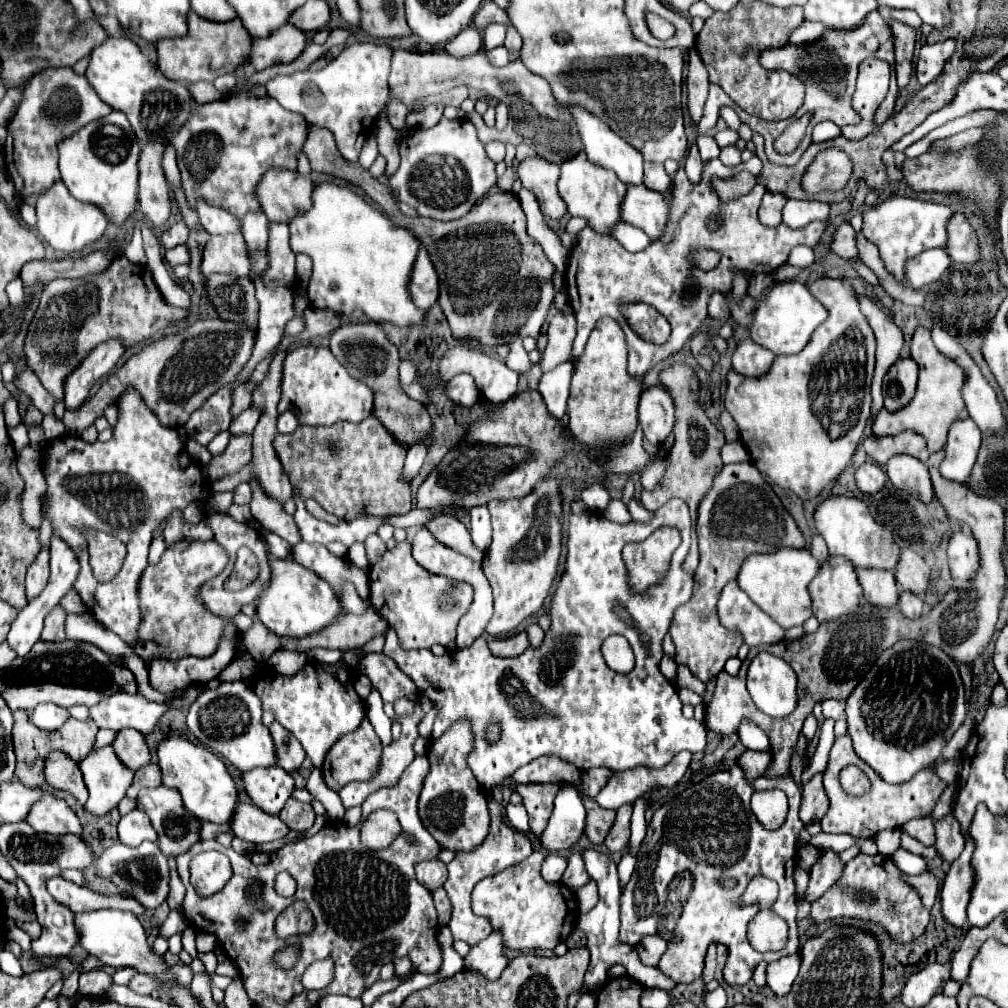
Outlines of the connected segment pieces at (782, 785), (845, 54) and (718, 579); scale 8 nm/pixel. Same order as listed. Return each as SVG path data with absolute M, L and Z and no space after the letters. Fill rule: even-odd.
M734 762L728 770L706 776L702 782L692 784L690 788L686 788L678 796L674 796L670 802L662 804L654 812L654 816L648 824L646 838L640 846L638 856L636 856L636 860L638 860L636 870L634 870L630 882L626 884L626 888L622 890L622 896L620 896L620 920L622 920L620 940L624 940L626 944L638 944L642 934L660 934L664 938L670 938L672 934L682 936L680 944L668 944L664 956L658 962L658 970L664 972L668 978L672 978L676 984L692 984L698 978L702 978L706 948L712 942L726 944L726 948L728 948L728 960L724 966L724 980L728 984L750 982L752 972L760 960L774 962L782 956L796 954L800 948L800 942L798 942L798 924L796 924L794 868L796 868L796 852L798 852L798 834L804 830L804 822L798 816L800 804L802 804L802 790L794 782L792 774L778 776L778 778L764 778L762 776L756 780L748 780L738 762ZM774 788L780 788L788 796L790 810L788 810L786 824L780 830L770 832L770 830L762 828L758 824L756 816L752 814L750 796L754 790L774 790ZM752 876L772 878L780 886L778 900L774 902L774 912L778 916L782 916L790 926L788 944L780 952L756 952L746 938L748 922L758 912L758 906L756 904L740 906L740 896L742 896L742 892L744 892L744 888ZM722 880L736 880L736 886L724 888L720 884Z
M870 12L862 24L858 24L856 28L848 28L848 30L836 30L836 28L826 28L826 32L810 42L810 44L802 44L802 46L782 46L782 48L766 48L760 54L760 64L769 70L781 69L788 70L792 74L796 74L804 86L806 86L806 98L804 104L800 106L800 110L796 112L796 116L802 116L806 112L812 112L812 120L808 126L806 136L802 138L802 142L798 144L798 148L792 154L778 154L774 150L773 142L780 136L780 128L772 128L771 130L771 144L765 146L766 156L770 162L774 164L782 164L782 166L792 166L800 160L802 152L808 148L810 144L810 130L814 124L830 120L836 126L846 126L846 124L858 124L860 116L858 112L852 108L850 100L856 88L856 74L858 74L858 66L864 58L874 56L880 60L886 60L888 64L894 66L894 52L892 52L892 36L890 36L890 28L886 24L886 20L880 16L880 12ZM840 52L840 56L836 54ZM840 62L840 66L838 66Z
M738 462L724 466L714 478L710 492L698 506L698 542L700 564L694 574L692 598L674 610L674 618L668 634L676 646L676 664L684 664L690 672L702 680L712 680L724 670L728 658L738 654L742 638L718 624L716 602L726 582L738 576L742 560L756 552L774 552L782 546L804 548L802 532L782 506L762 474L752 462Z

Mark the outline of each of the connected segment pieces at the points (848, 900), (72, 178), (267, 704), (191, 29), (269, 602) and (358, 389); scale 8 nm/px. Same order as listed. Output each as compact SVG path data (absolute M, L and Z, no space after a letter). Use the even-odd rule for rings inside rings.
M858 854L856 858L852 858L844 866L844 872L842 872L840 880L822 898L818 898L816 902L812 902L810 916L816 922L824 922L824 920L830 920L830 918L840 918L840 916L870 918L868 910L876 908L878 910L876 912L876 922L880 922L890 932L890 936L894 940L898 940L898 942L910 942L910 940L918 938L926 930L930 910L926 910L920 904L918 894L906 882L902 882L900 876L902 876L902 872L898 872L894 868L890 856L882 856L882 854L876 854L876 856ZM860 890L870 890L876 896L876 900L872 900L870 906L860 904L860 900L854 898L854 896L858 896Z
M112 112L82 126L72 136L58 142L58 168L62 182L76 200L98 204L106 216L122 224L134 214L138 200L138 138L124 112Z
M308 662L292 676L264 674L252 684L256 696L262 700L262 710L272 712L274 720L302 742L314 768L322 768L328 750L346 734L356 732L364 720L364 704L356 690L348 690L328 664Z
M188 14L188 32L182 38L166 38L156 44L158 68L168 80L176 82L214 82L216 76L226 74L218 70L236 70L236 66L246 64L252 36L244 30L238 18L230 22L212 22L200 18L198 14Z
M292 558L270 560L268 588L258 596L258 620L278 636L308 636L322 630L340 614L338 598L332 588L308 568L298 566Z
M304 344L290 348L284 360L282 396L286 400L302 400L302 405L293 409L299 426L330 426L336 420L362 422L372 414L370 386L352 378L348 370L332 356L328 346Z

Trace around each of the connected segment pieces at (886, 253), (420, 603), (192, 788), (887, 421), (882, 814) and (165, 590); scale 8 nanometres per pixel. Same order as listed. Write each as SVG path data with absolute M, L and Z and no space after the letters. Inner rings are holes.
M892 196L882 204L878 204L876 208L870 208L864 212L862 234L878 246L886 268L898 278L899 282L905 282L904 272L902 272L904 262L910 256L916 256L928 248L944 246L946 220L950 216L952 216L952 210L948 206L934 204L934 202L920 202L916 198L906 198L906 196Z
M400 542L394 550L386 552L376 564L372 564L368 570L368 578L370 578L370 604L382 618L386 618L388 626L396 630L404 648L430 648L432 644L448 644L450 640L454 640L458 620L468 612L468 606L472 604L474 596L474 590L470 588L468 582L442 578L422 568L412 558L410 542Z
M180 736L162 738L156 744L154 754L162 770L162 786L178 790L190 814L194 814L198 820L218 822L218 824L226 824L230 820L234 812L234 804L238 802L238 796L236 796L234 780L230 778L224 762L218 756L208 752L204 746L194 744Z
M920 326L912 336L910 356L916 360L920 369L914 398L910 400L910 404L902 406L900 410L894 410L894 412L882 408L878 418L874 420L872 430L878 436L896 436L896 434L900 434L904 430L912 430L912 432L920 434L926 440L928 452L934 454L934 452L944 448L948 426L954 420L968 416L966 406L964 406L962 396L960 396L960 388L962 388L962 382L964 382L964 372L950 358L942 356L936 350L932 338L930 338L930 330L924 328L924 326Z
M846 734L846 736L840 736L834 740L834 746L830 750L830 760L828 760L828 766L824 770L824 788L826 788L826 794L830 798L830 808L824 814L824 818L820 820L820 824L822 824L824 832L834 832L834 834L846 832L846 834L860 836L860 838L874 838L882 830L902 828L902 824L906 824L912 818L930 816L934 810L934 804L940 800L946 786L948 784L944 780L940 780L930 766L922 768L918 774L912 776L912 780L908 780L904 784L898 784L898 786L886 784L878 774L874 774L874 770L864 760L860 760L856 756L856 752L852 748L852 740ZM844 766L858 766L862 772L866 772L866 776L872 784L866 794L852 796L842 788L840 770Z
M180 540L166 548L158 564L148 564L138 582L142 622L136 632L136 642L132 644L136 654L148 666L154 658L180 660L186 656L206 658L216 652L218 636L222 634L222 624L226 620L206 612L204 604L198 600L198 588L202 582L220 574L228 564L228 556L222 546L214 540Z

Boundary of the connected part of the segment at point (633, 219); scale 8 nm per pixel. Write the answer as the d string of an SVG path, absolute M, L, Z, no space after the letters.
M628 184L620 204L620 220L642 228L650 238L658 238L668 216L668 200L664 194L646 188L644 184Z

